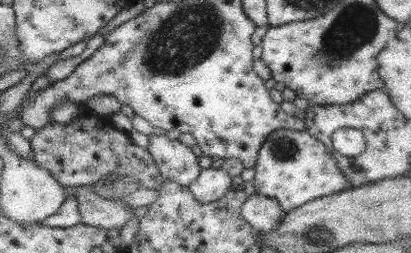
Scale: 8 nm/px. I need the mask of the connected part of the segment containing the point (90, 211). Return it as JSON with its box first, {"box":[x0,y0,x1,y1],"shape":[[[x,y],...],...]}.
{"box":[75,185,135,234],"shape":[[[88,185],[75,189],[75,198],[78,200],[78,212],[82,217],[82,224],[99,227],[114,234],[124,228],[134,217],[135,209],[116,199],[106,199],[93,192]]]}

